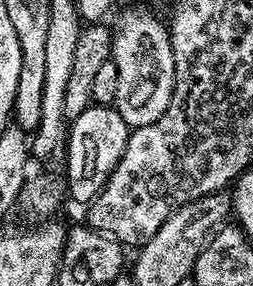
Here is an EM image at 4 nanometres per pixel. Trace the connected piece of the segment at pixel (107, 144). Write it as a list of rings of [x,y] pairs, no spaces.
[[[92,105],[80,113],[80,117],[72,120],[68,127],[68,138],[64,146],[66,155],[66,175],[64,183],[68,195],[81,205],[89,204],[90,200],[102,191],[110,174],[116,169],[120,157],[126,148],[131,128],[127,127],[124,118],[113,105]]]

